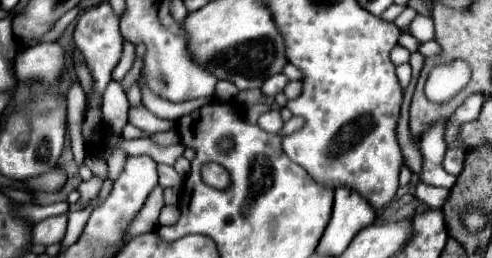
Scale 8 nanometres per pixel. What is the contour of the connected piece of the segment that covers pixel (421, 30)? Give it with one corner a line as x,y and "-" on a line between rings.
416,16
412,22
410,22
410,34
414,38
418,38
420,42
428,42
434,38
434,24
430,18
426,16

